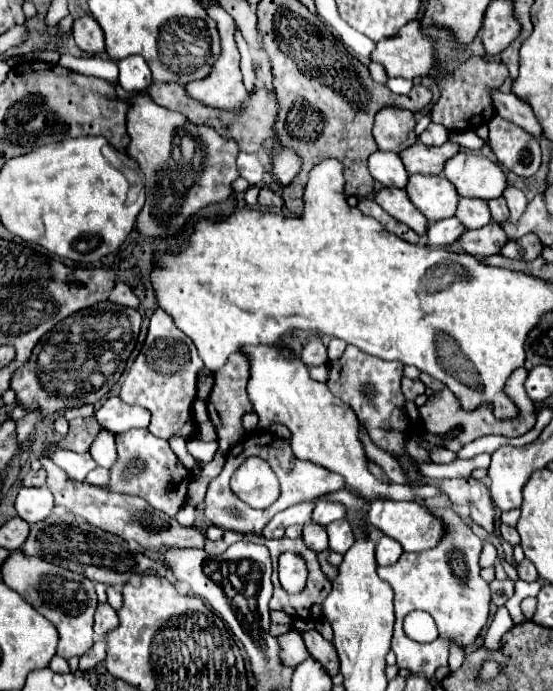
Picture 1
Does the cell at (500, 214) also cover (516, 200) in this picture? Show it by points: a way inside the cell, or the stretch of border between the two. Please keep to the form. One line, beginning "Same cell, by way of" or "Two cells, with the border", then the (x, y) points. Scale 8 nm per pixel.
Two cells, with the border (503, 196), (506, 199), (510, 211), (509, 220)

